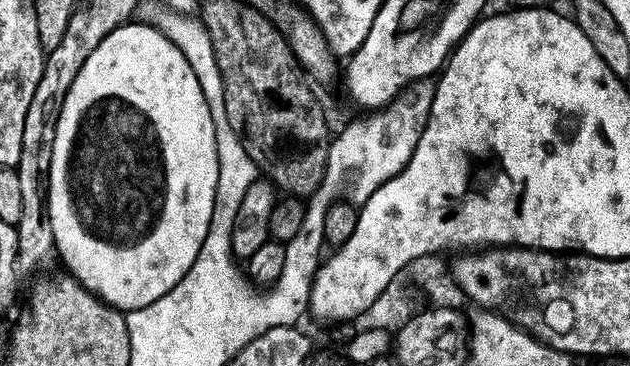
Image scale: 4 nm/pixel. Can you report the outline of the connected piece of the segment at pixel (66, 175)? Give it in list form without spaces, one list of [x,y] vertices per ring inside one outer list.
[[[128,21],[109,32],[101,45],[89,53],[81,73],[77,77],[59,115],[58,129],[55,131],[54,151],[51,158],[51,174],[48,176],[45,197],[48,204],[48,215],[55,233],[55,244],[58,254],[63,254],[72,276],[78,279],[87,290],[94,292],[109,307],[117,311],[130,313],[145,305],[153,305],[161,297],[165,297],[185,277],[185,273],[195,263],[199,250],[207,234],[211,232],[215,218],[215,204],[219,190],[219,161],[215,144],[215,122],[202,92],[197,73],[189,65],[185,53],[169,41],[158,27],[150,22],[135,23]]]

